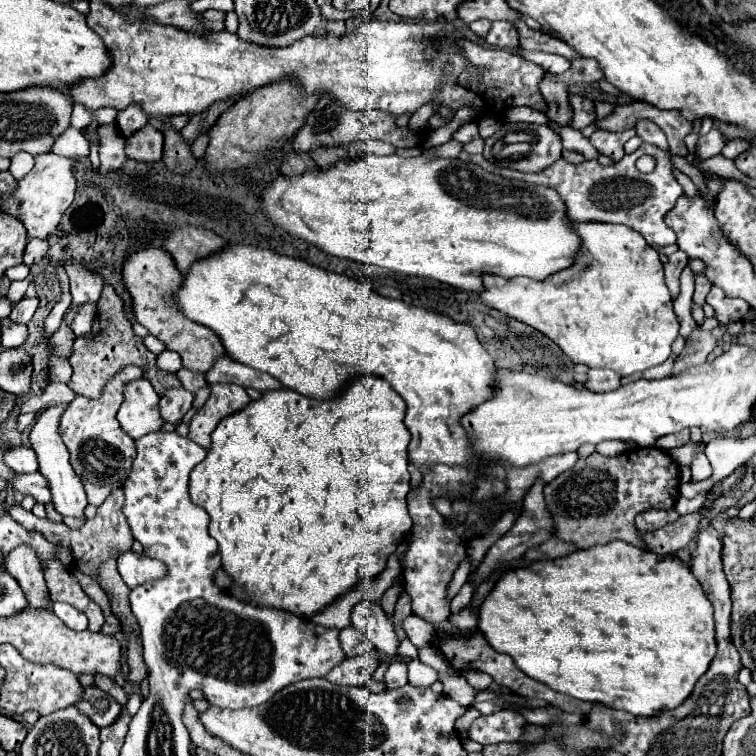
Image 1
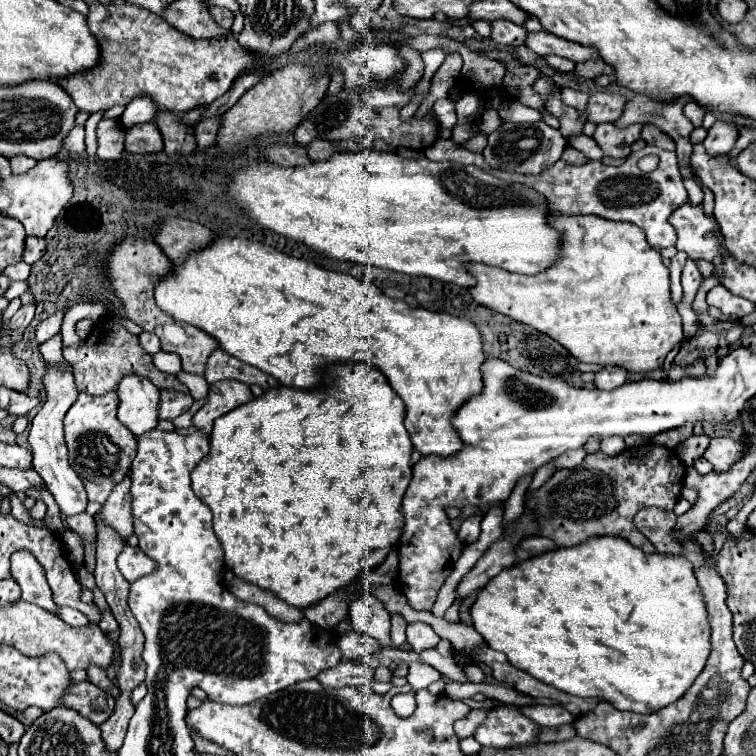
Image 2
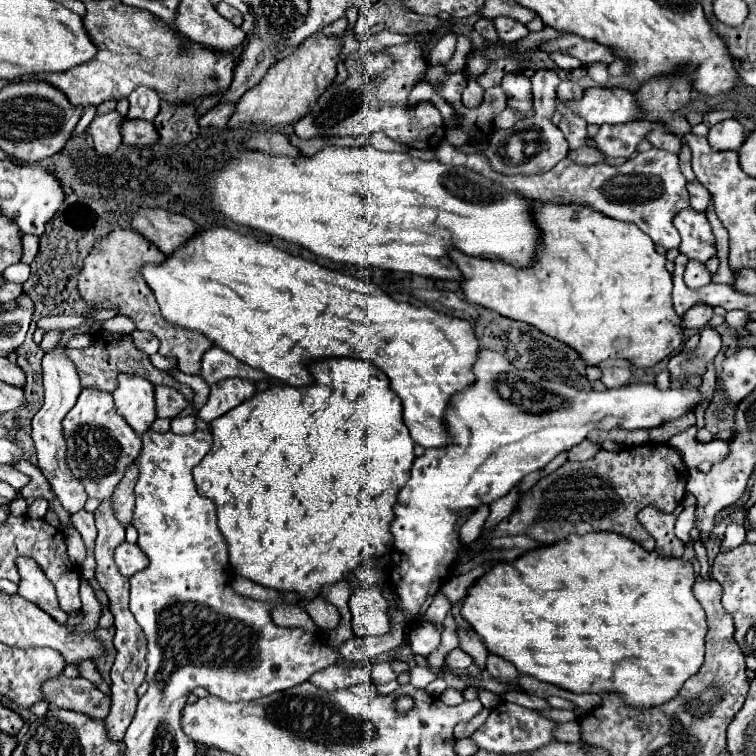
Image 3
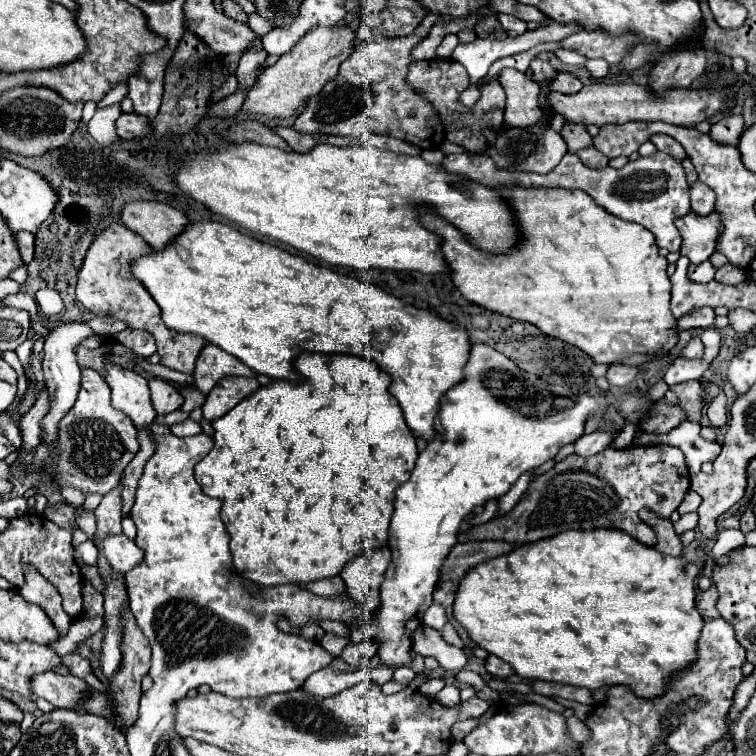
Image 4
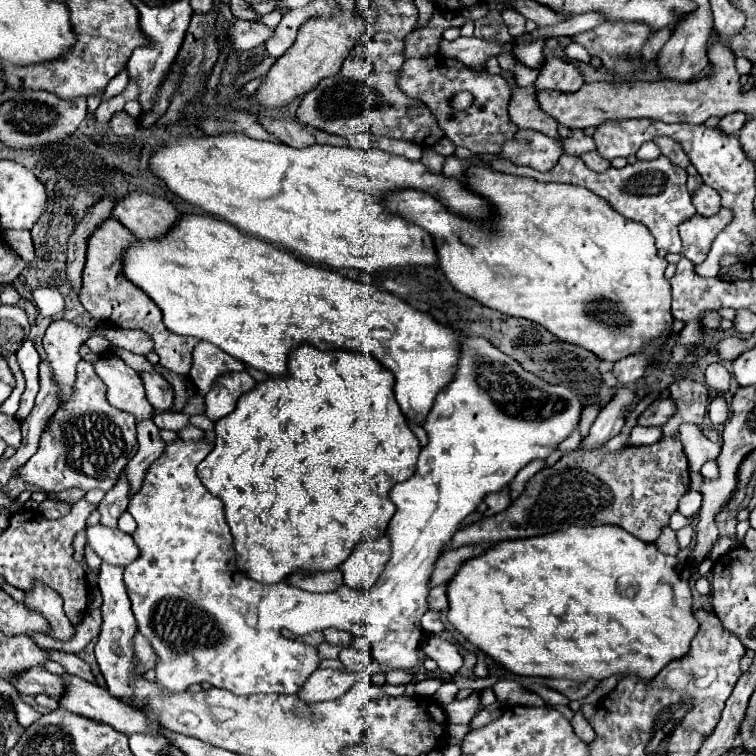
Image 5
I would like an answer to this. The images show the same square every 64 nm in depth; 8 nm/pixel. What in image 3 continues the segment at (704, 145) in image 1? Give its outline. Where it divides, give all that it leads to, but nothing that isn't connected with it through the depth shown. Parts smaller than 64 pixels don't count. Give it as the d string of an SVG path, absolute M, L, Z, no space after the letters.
M722 120L708 132L708 144L712 150L738 150L744 142L744 128L738 120Z

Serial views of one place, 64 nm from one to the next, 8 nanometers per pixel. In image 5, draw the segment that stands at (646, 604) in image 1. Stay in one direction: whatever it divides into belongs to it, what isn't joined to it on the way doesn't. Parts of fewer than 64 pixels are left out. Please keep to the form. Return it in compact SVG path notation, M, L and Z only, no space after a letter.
M600 526L600 528L568 528L566 532L554 532L554 534L548 534L548 536L536 536L532 540L512 540L512 544L496 544L492 546L484 556L476 556L476 560L468 560L468 564L462 564L460 572L448 582L448 602L450 602L450 608L448 608L448 620L454 624L454 628L474 646L478 646L482 652L486 652L492 660L500 662L502 666L506 666L506 670L510 670L512 674L518 674L518 676L544 676L544 678L566 678L566 680L576 680L576 682L588 682L590 678L596 680L596 682L602 682L604 678L610 678L610 676L638 676L642 678L644 682L652 682L654 676L670 662L674 660L680 660L688 654L690 650L690 640L696 636L698 632L698 620L694 618L694 612L692 612L692 592L690 592L690 574L692 570L686 568L684 564L680 564L676 560L676 556L666 556L662 552L658 552L654 548L654 544L644 544L642 540L636 540L634 536L628 536L628 532L624 532L624 528L612 528L612 526Z

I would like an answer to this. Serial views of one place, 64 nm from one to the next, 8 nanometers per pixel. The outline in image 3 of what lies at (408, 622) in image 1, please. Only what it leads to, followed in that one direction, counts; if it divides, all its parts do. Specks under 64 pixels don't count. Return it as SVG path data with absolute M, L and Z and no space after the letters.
M418 622L408 628L406 640L408 640L408 646L412 648L414 654L428 656L430 652L434 652L438 648L440 632L430 622Z

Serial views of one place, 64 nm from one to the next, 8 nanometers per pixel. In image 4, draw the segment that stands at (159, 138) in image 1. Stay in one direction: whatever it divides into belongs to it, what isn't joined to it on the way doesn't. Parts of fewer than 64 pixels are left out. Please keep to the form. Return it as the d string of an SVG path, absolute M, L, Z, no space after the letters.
M122 114L120 120L116 122L118 136L124 140L134 140L134 138L144 138L150 132L150 122L144 116L136 114Z

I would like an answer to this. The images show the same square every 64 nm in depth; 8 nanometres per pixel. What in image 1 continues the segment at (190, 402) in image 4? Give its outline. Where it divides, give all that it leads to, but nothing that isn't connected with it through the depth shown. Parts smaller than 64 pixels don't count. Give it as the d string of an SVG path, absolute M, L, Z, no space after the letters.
M104 284L102 296L98 300L98 312L96 312L96 318L94 318L94 330L90 330L84 336L78 336L76 342L74 342L74 352L72 352L70 360L68 360L72 370L74 370L74 374L72 374L72 380L70 380L68 386L72 388L74 394L86 396L90 400L96 400L102 394L104 384L120 368L124 368L128 364L140 364L146 370L144 374L150 380L150 384L156 390L156 394L162 396L162 392L166 392L168 388L180 386L180 380L172 372L162 372L156 366L156 358L158 356L144 346L142 338L134 334L132 322L124 316L124 302L122 302L122 298L114 292L114 288L110 284Z

